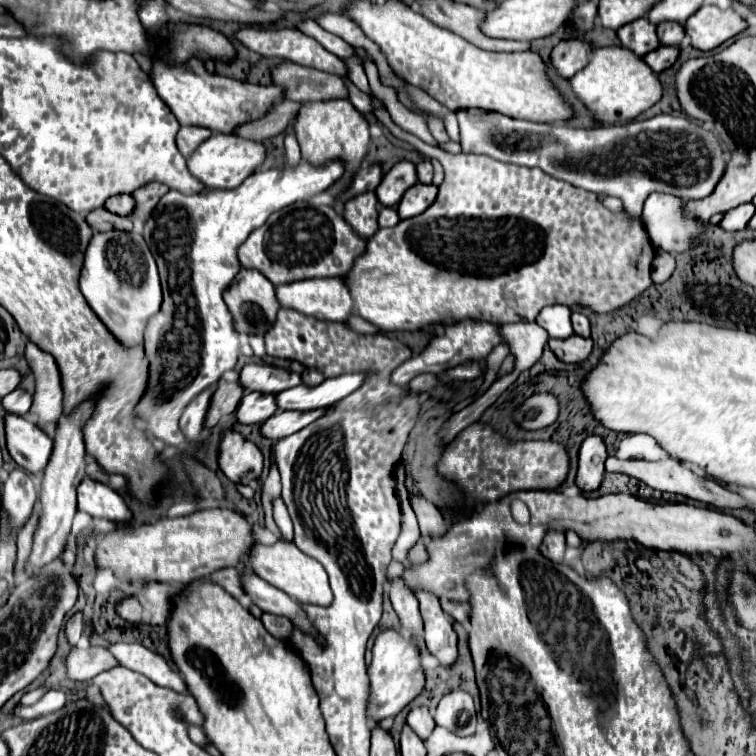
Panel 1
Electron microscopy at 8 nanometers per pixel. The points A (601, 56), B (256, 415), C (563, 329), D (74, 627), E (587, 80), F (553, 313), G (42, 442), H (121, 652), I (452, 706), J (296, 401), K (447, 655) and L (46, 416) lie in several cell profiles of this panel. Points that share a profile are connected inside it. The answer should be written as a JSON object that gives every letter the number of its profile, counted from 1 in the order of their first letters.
{"A":1,"B":2,"C":3,"D":4,"E":1,"F":3,"G":5,"H":6,"I":7,"J":8,"K":9,"L":10}

